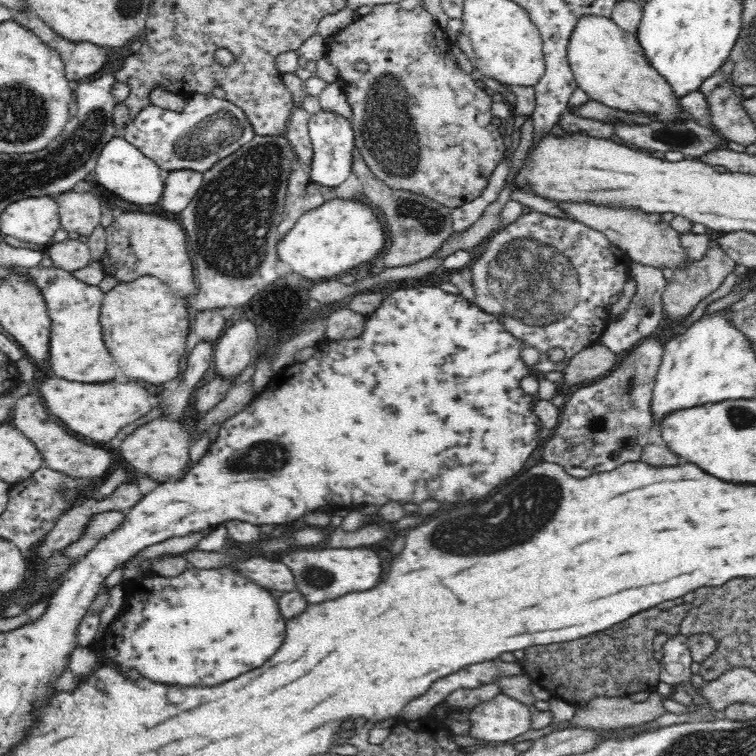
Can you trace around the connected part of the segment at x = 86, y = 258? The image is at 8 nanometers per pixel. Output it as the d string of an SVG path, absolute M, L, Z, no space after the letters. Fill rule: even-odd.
M69 238L50 246L48 254L55 267L70 273L89 266L92 261L88 245Z

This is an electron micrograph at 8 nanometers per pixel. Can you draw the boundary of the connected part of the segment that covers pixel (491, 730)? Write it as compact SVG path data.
M500 693L476 705L470 711L468 721L468 734L472 738L506 742L530 730L531 712L524 703Z

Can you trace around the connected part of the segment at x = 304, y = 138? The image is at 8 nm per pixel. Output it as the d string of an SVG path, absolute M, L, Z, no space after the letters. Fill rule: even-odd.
M295 108L288 119L288 126L284 135L292 145L296 157L309 166L311 166L314 154L308 129L310 116L311 114L305 109Z

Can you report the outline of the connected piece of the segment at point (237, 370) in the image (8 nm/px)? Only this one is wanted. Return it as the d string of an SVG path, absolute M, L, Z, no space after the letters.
M250 320L229 321L223 334L214 342L214 368L219 376L236 380L248 365L256 360L255 346L258 340L256 326Z

